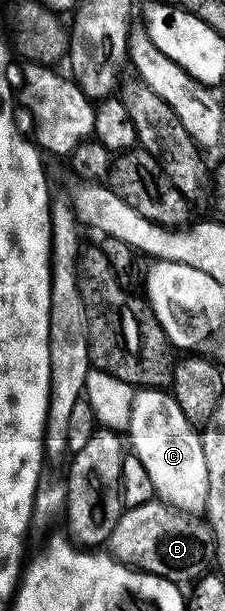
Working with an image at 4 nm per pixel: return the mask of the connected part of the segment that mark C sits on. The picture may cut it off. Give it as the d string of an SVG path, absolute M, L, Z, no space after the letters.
M145 389L136 394L127 437L133 440L132 452L142 461L148 484L170 509L193 515L209 508L209 476L205 442L198 426L183 415L172 392Z

